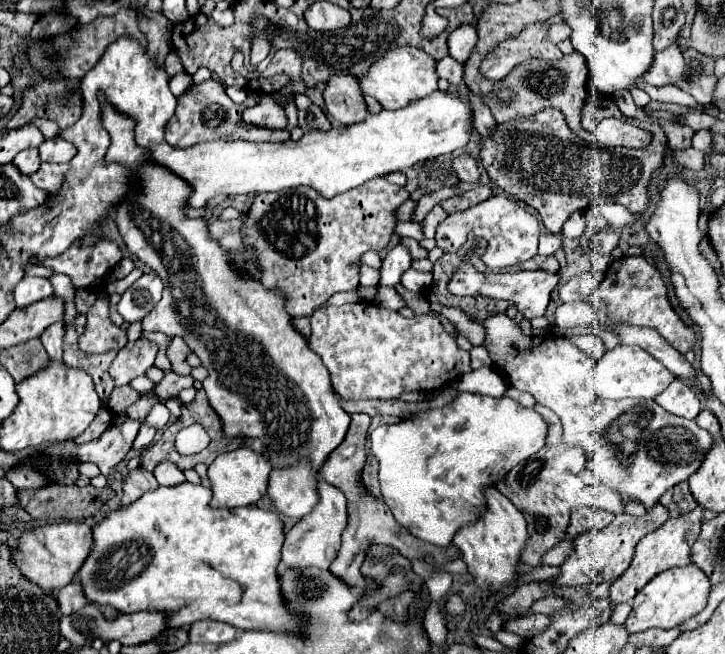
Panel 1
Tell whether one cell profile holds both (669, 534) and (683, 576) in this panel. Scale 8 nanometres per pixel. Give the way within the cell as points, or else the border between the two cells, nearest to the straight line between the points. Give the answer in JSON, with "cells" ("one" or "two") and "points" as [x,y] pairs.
{"cells":"two","points":[[630,602],[644,588],[644,585],[647,585],[653,578],[656,578],[656,575],[676,567],[685,567],[691,562]]}

